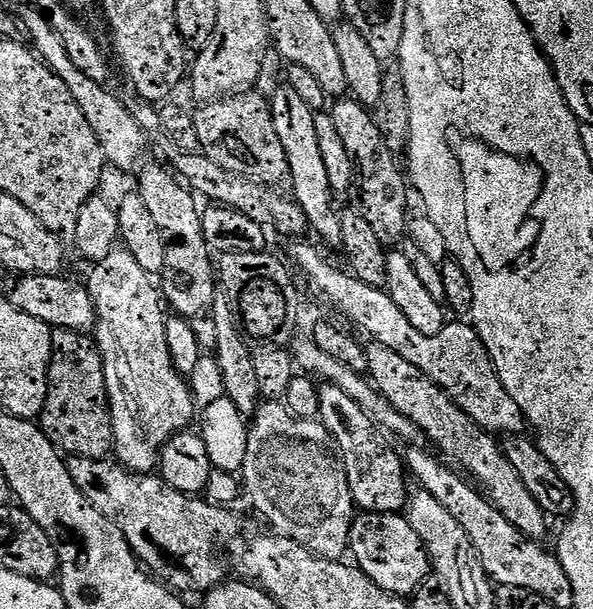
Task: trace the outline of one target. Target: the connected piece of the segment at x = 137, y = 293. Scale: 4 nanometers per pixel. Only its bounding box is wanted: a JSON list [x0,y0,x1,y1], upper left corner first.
[92,248,195,474]

